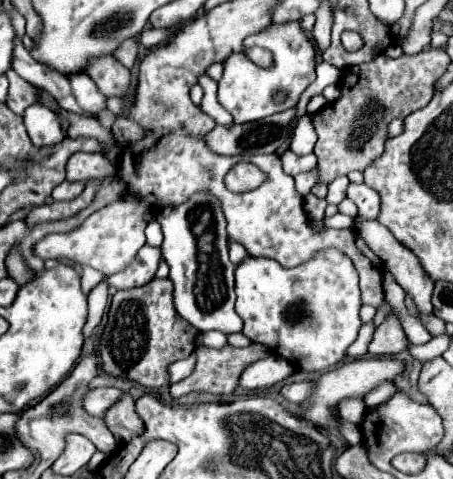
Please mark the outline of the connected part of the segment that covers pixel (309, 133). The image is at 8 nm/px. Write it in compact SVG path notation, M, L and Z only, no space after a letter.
M304 114L298 122L298 126L294 128L294 138L292 138L292 144L290 144L290 150L298 156L306 156L314 150L314 144L316 144L316 132L314 132L314 126L310 126L310 118L308 114Z

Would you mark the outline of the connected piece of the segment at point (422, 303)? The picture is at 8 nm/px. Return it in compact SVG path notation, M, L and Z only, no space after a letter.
M360 220L360 222L358 222L358 234L360 234L360 238L370 246L370 250L384 262L386 270L396 278L396 282L414 298L418 310L422 310L424 314L430 314L430 312L432 312L432 302L430 302L430 298L432 298L432 288L434 288L434 284L432 284L432 280L426 276L426 272L422 270L418 258L416 258L406 246L402 246L402 244L390 234L390 230L388 230L386 226L382 226L380 222Z

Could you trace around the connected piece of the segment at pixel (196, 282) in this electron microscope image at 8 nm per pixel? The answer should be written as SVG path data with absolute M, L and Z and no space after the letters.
M202 190L198 194L192 194L190 200L186 200L180 206L164 208L158 212L156 220L162 226L164 242L162 242L162 256L166 264L170 266L170 280L174 282L174 304L178 314L190 322L200 332L206 330L220 330L224 334L234 334L242 330L242 320L238 318L234 310L234 270L236 266L228 260L228 238L226 238L226 218L222 214L222 204L214 194Z

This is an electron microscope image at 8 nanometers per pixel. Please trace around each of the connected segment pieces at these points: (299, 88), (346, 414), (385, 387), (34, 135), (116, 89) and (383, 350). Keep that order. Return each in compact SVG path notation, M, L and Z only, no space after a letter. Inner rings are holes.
M284 22L282 26L270 24L266 30L248 36L244 40L244 46L262 46L268 48L274 54L274 66L272 68L258 68L254 66L244 52L236 52L224 62L224 74L218 82L218 102L234 116L236 124L262 120L270 114L294 108L298 104L300 94L316 80L316 46L312 38L302 30L300 22ZM276 90L286 92L284 104L274 104L272 94Z
M344 400L340 404L340 418L352 424L360 424L366 414L366 404L362 400Z
M382 384L382 388L374 388L364 400L368 404L368 410L374 410L378 406L384 406L394 394L396 394L396 386L394 384Z
M34 103L24 110L24 126L34 146L48 146L64 140L60 118L40 103Z
M114 56L94 58L86 74L94 80L98 90L106 96L124 96L130 84L130 70L122 66Z
M390 314L376 330L374 340L368 346L370 354L398 354L410 346L408 336L404 334L402 322L398 314Z

